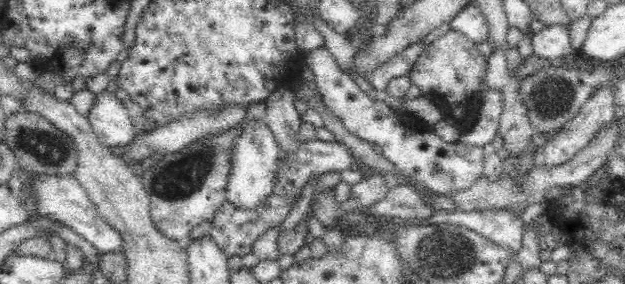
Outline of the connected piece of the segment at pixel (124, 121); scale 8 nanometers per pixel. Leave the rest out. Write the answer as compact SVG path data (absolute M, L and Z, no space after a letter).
M105 89L97 93L86 117L96 138L110 148L126 145L138 135L128 110L114 91Z

